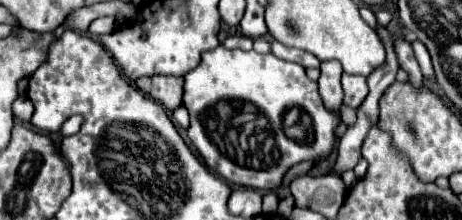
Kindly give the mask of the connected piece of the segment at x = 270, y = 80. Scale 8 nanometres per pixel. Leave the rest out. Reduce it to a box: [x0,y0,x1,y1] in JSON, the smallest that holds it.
[184,45,340,191]

